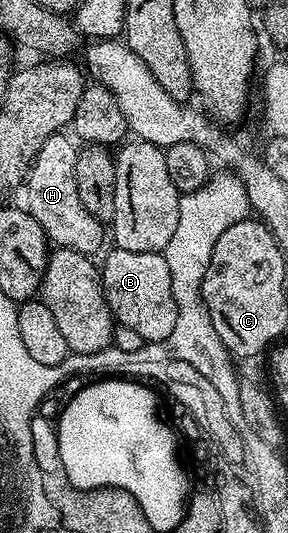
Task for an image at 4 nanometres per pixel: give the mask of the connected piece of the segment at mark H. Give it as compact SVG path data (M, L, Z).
M55 134L46 138L42 148L38 150L26 179L28 188L28 204L26 210L42 226L49 241L56 248L69 248L78 254L89 258L95 257L95 252L106 240L105 225L86 206L82 206L82 198L78 198L78 182L76 167L78 166L78 144L71 135Z

